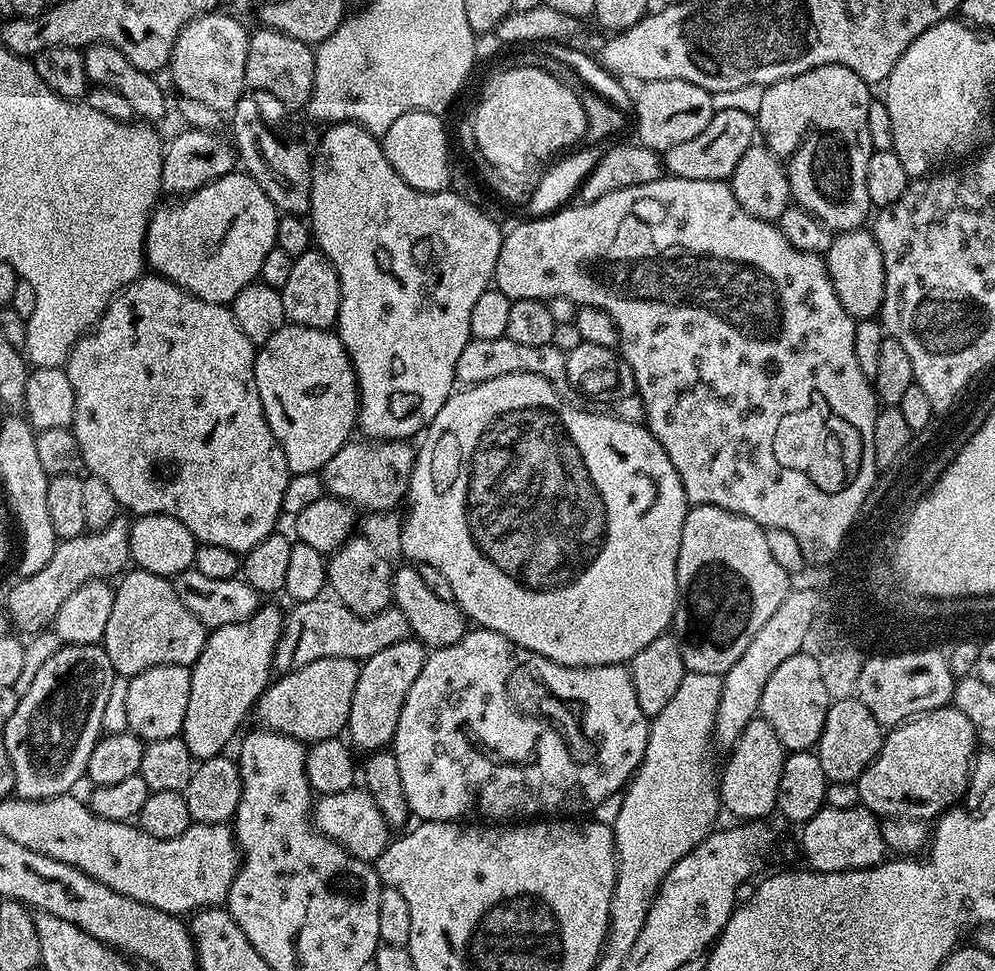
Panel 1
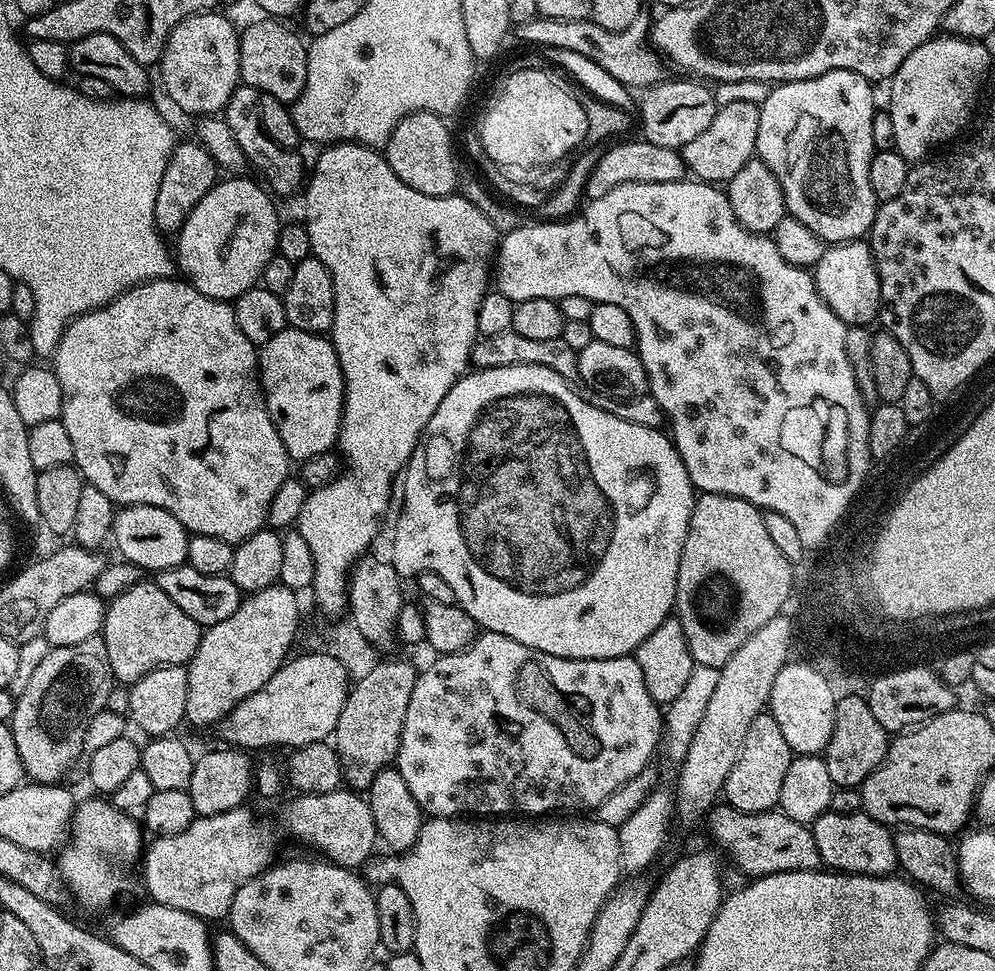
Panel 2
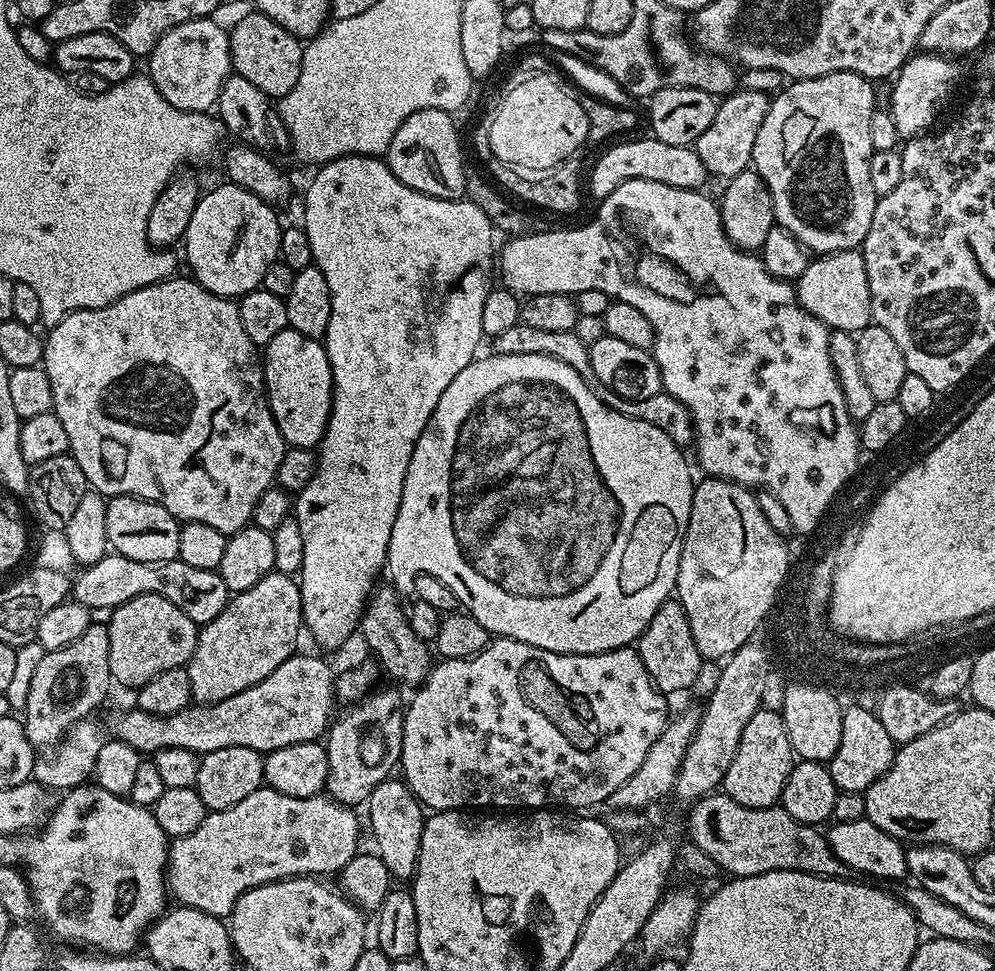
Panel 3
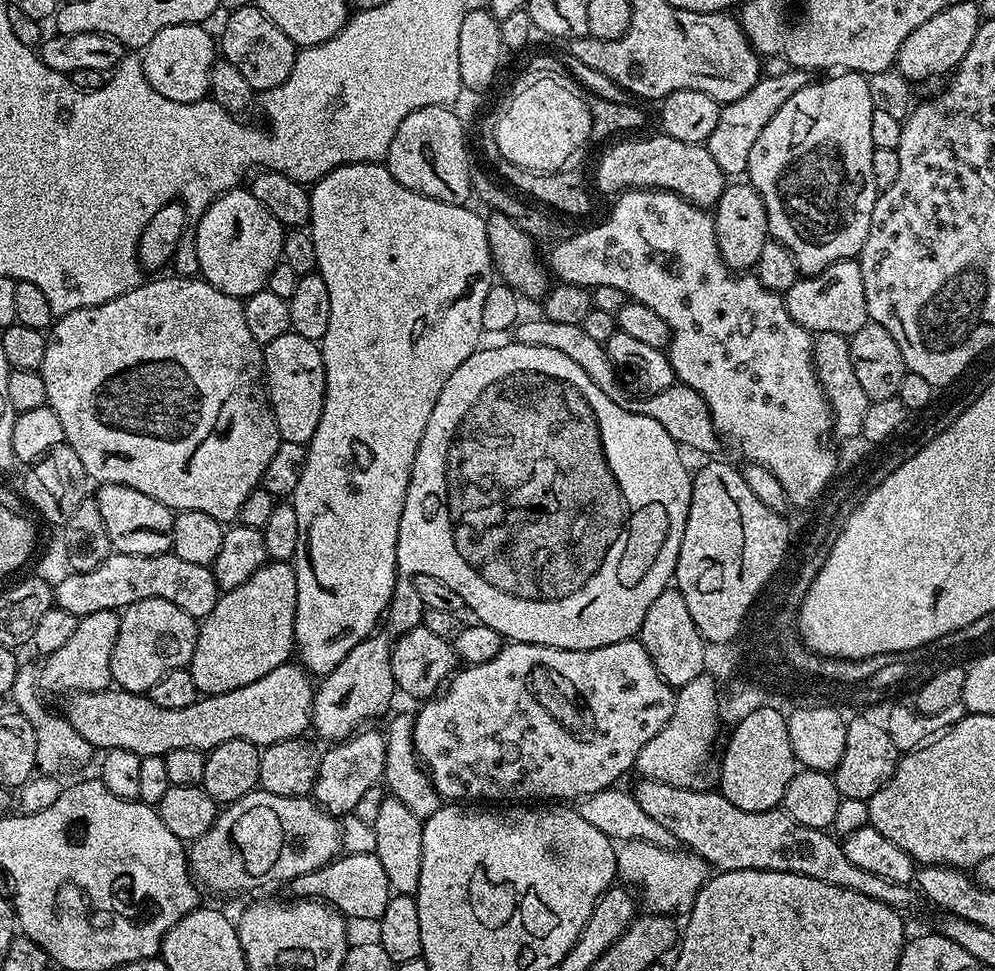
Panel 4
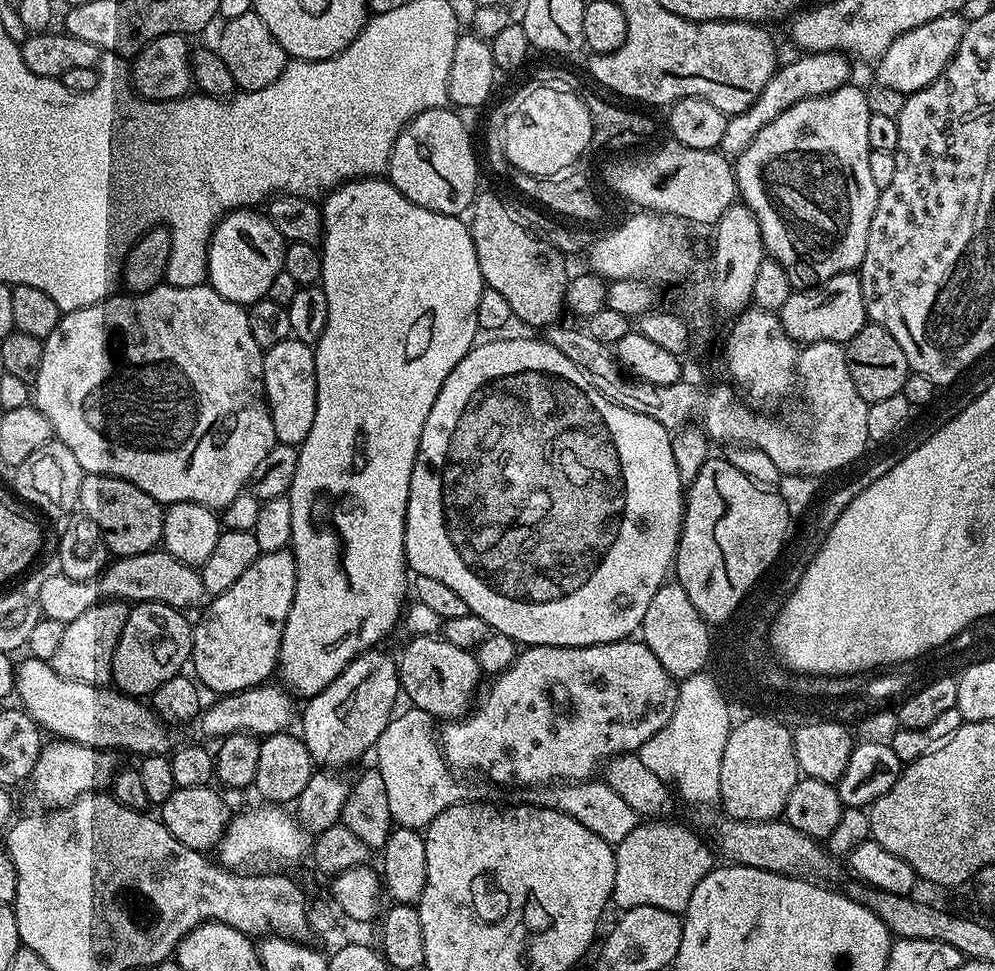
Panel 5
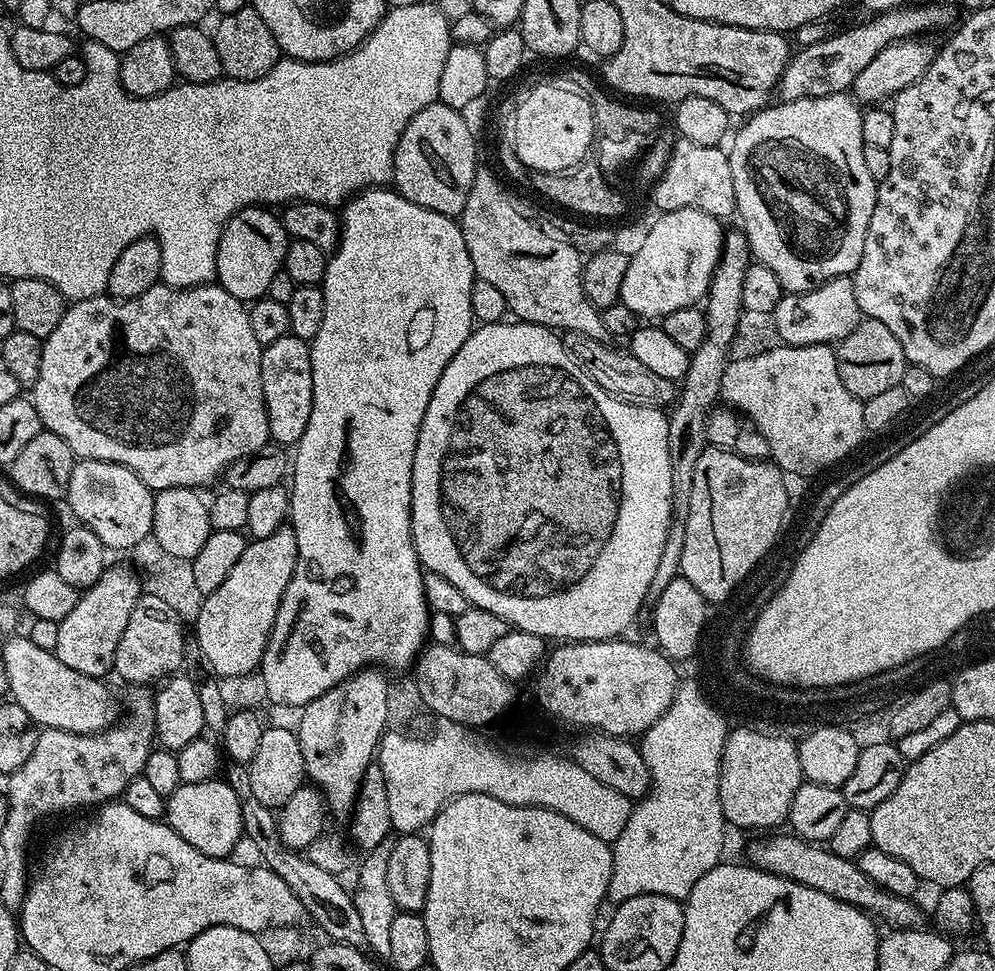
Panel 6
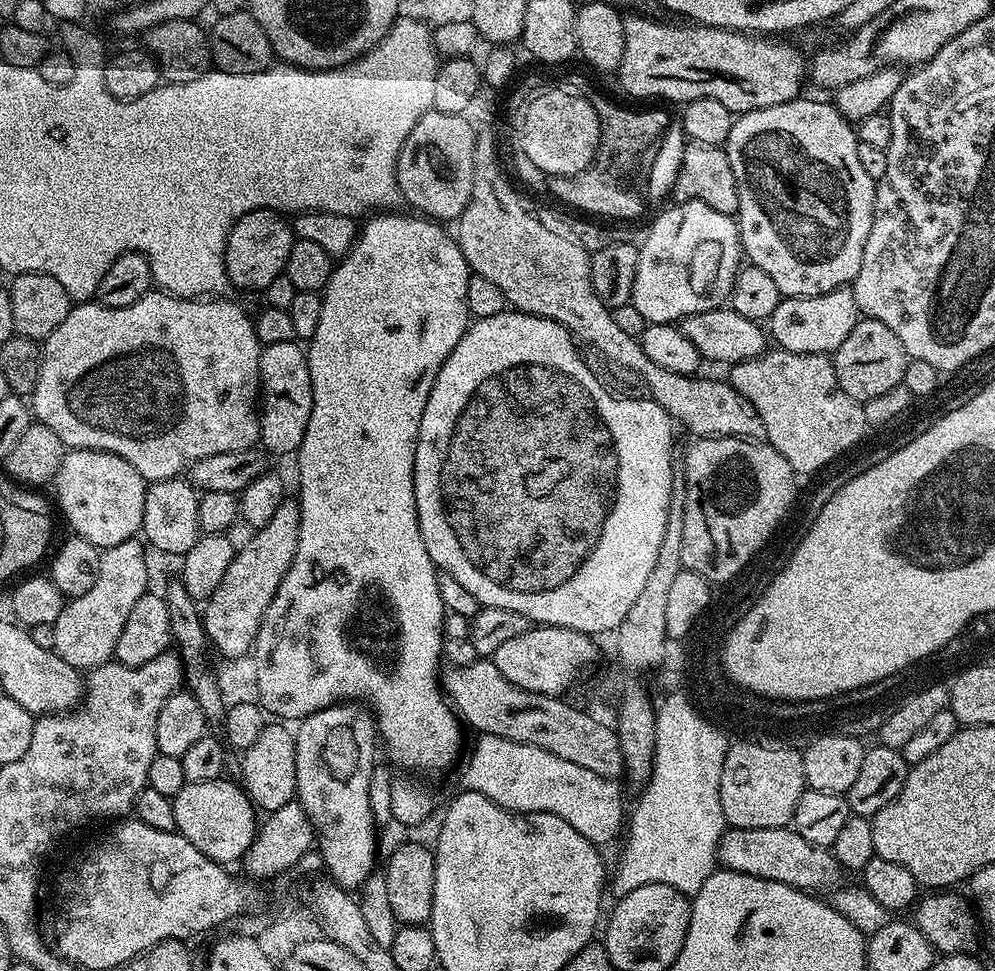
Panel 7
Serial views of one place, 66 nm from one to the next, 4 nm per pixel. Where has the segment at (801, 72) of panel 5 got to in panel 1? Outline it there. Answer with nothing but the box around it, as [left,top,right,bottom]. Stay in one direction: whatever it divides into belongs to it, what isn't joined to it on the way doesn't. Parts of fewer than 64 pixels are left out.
[662,110,757,181]

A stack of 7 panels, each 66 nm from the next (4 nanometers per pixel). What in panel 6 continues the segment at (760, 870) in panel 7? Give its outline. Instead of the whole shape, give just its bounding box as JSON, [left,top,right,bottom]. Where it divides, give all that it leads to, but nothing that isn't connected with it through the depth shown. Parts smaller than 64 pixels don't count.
[747,834,921,929]

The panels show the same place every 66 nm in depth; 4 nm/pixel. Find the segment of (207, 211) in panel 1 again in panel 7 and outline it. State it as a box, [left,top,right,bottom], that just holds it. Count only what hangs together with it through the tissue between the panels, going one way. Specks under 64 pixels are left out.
[224,208,294,290]

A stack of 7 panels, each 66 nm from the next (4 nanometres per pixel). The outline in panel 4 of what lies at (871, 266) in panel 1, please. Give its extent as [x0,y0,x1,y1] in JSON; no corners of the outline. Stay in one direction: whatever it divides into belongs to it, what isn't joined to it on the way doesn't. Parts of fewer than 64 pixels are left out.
[783,258,869,338]

